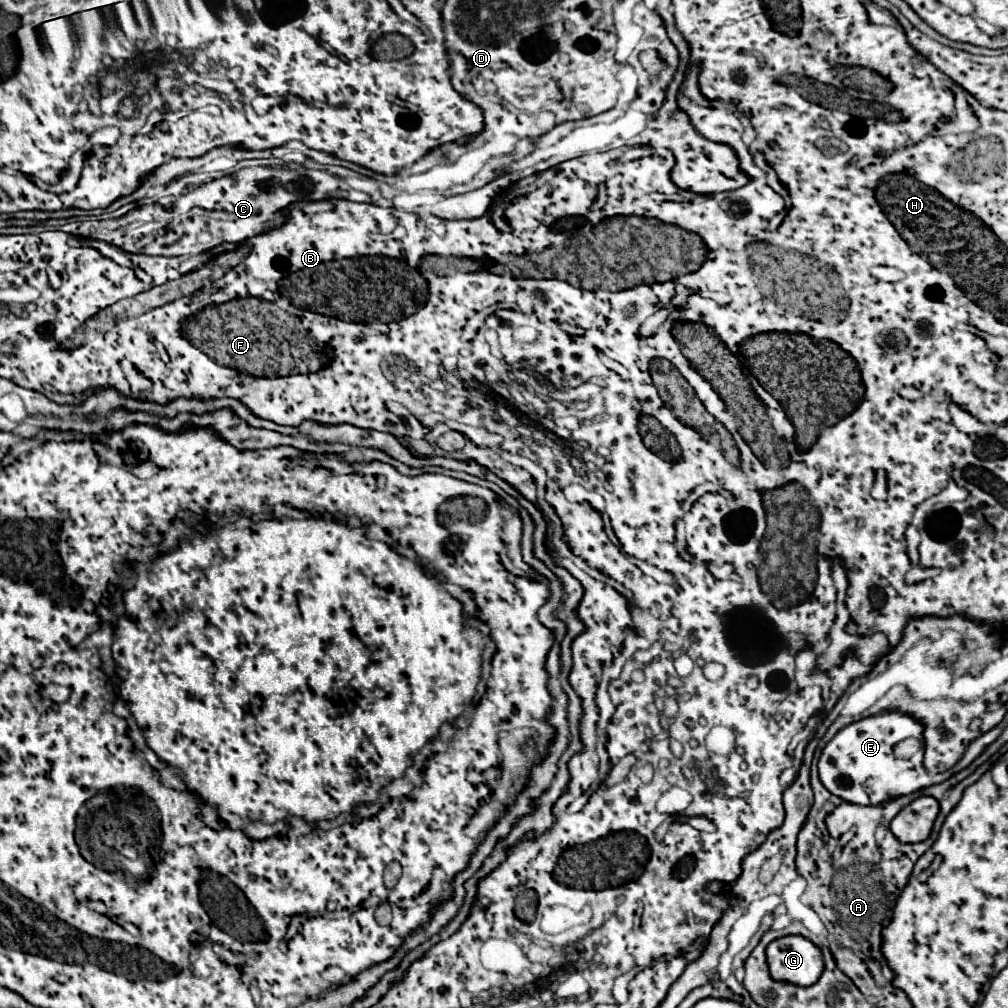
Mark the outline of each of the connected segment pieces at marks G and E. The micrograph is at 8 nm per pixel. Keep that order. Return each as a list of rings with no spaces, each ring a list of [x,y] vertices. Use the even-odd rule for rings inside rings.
[[[799,935],[775,939],[765,949],[771,979],[799,987],[813,985],[823,973],[821,951]]]
[[[899,711],[881,713],[847,725],[825,745],[819,757],[821,783],[829,793],[837,795],[847,803],[881,805],[895,797],[909,795],[935,783],[941,783],[953,775],[953,771],[937,775],[925,771],[923,751],[917,751],[911,759],[895,759],[893,747],[907,737],[923,737],[923,725]]]

